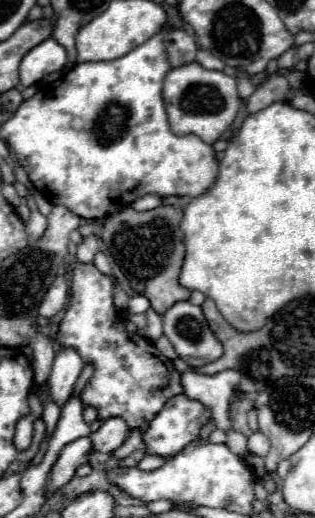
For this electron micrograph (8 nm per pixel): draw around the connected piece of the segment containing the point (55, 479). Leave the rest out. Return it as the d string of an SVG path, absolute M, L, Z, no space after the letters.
M80 437L80 439L72 441L72 443L68 443L60 451L60 455L58 455L50 475L48 475L48 483L44 487L46 497L52 497L58 489L62 489L74 477L74 471L88 461L90 453L92 453L90 437Z

